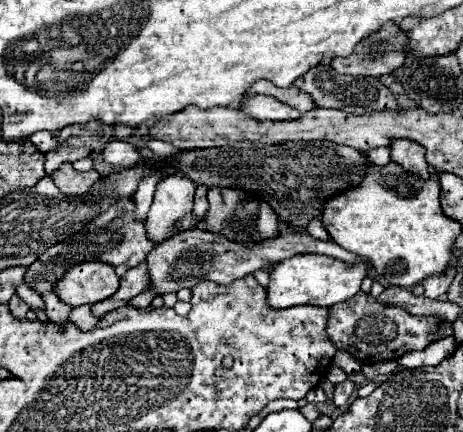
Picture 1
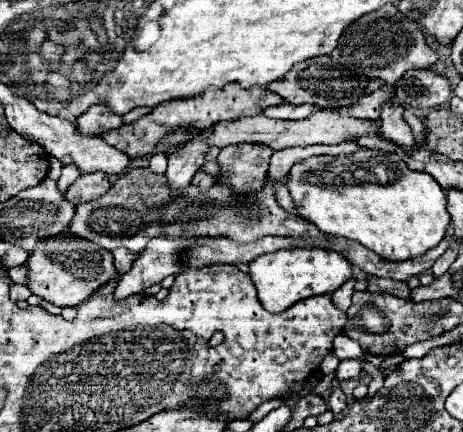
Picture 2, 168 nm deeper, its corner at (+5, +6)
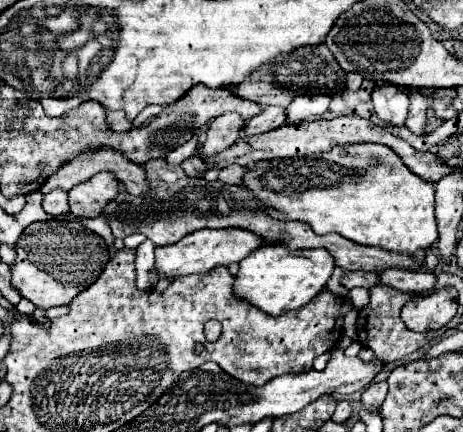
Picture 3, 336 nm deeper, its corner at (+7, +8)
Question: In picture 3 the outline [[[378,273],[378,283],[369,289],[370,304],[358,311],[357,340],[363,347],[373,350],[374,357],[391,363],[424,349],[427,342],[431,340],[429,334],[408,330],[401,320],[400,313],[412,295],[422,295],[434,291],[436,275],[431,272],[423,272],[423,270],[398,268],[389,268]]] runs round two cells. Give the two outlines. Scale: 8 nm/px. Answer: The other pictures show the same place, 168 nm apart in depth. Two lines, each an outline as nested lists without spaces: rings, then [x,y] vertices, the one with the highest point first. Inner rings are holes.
[[[389,268],[378,273],[378,283],[394,288],[394,290],[412,293],[412,295],[422,295],[434,291],[436,284],[436,275],[431,272],[423,272],[423,270]]]
[[[377,283],[369,289],[369,294],[370,304],[358,311],[356,330],[360,344],[373,350],[374,357],[388,361],[388,363],[424,349],[427,342],[431,340],[429,334],[408,330],[400,317],[401,310],[404,304],[412,298],[412,293],[401,292]]]

